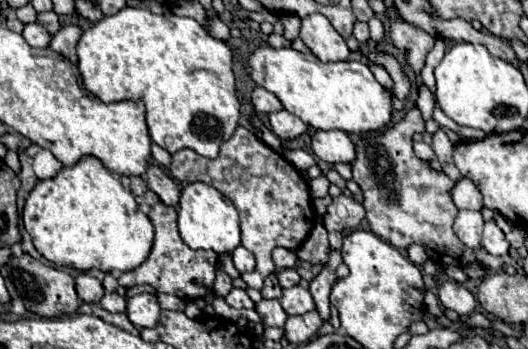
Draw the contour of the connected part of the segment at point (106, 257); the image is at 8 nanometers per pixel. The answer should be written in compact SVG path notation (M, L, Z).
M85 156L71 168L61 168L55 178L39 180L25 202L23 224L33 238L37 252L45 260L55 266L77 268L81 272L87 272L91 268L103 272L133 270L149 256L153 246L151 220L139 210L139 204L135 202L133 194L95 156Z

